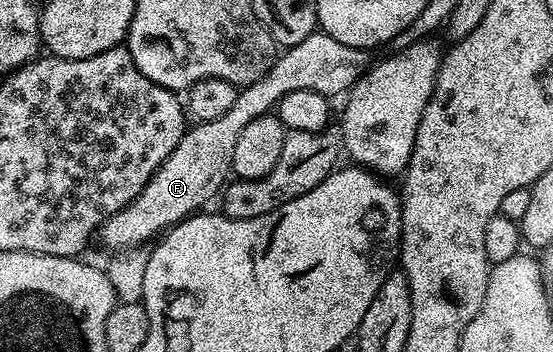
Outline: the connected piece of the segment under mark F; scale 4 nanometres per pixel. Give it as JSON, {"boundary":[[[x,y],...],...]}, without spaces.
{"boundary":[[[322,30],[307,36],[307,40],[299,40],[299,44],[282,49],[271,64],[267,76],[255,80],[255,84],[238,89],[235,104],[231,104],[231,109],[225,115],[219,116],[219,120],[198,122],[186,129],[179,144],[175,144],[171,156],[163,160],[143,192],[139,192],[139,196],[135,196],[127,208],[105,219],[99,231],[102,244],[109,252],[141,248],[146,245],[148,238],[156,239],[178,222],[198,213],[204,207],[201,206],[204,202],[222,193],[233,168],[239,132],[243,132],[251,120],[270,113],[281,98],[287,96],[287,92],[306,90],[319,92],[328,98],[348,93],[350,87],[369,68],[369,57],[370,51],[351,48]]]}

